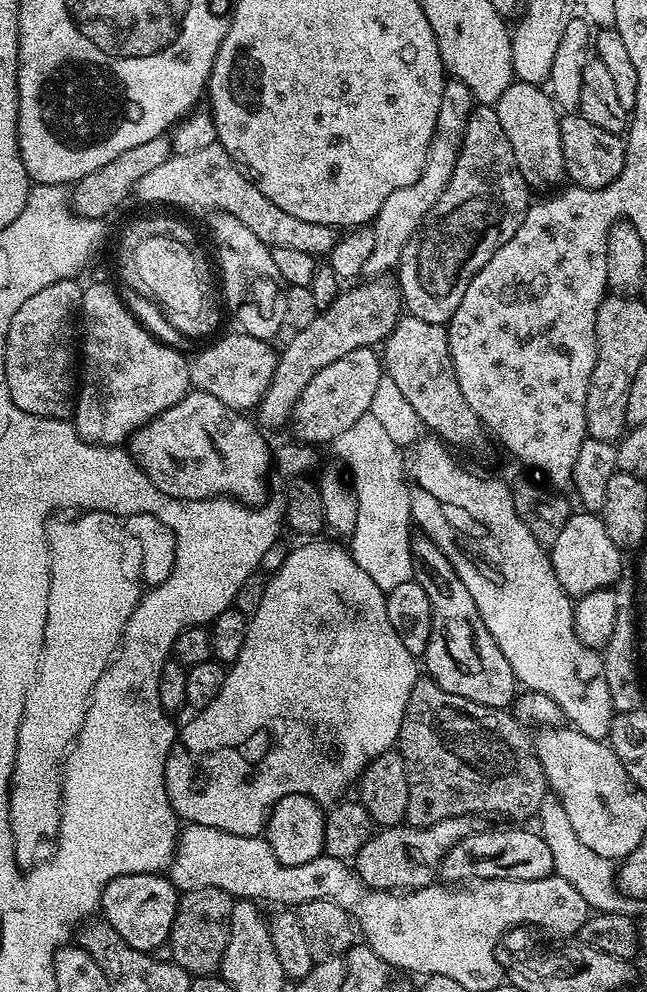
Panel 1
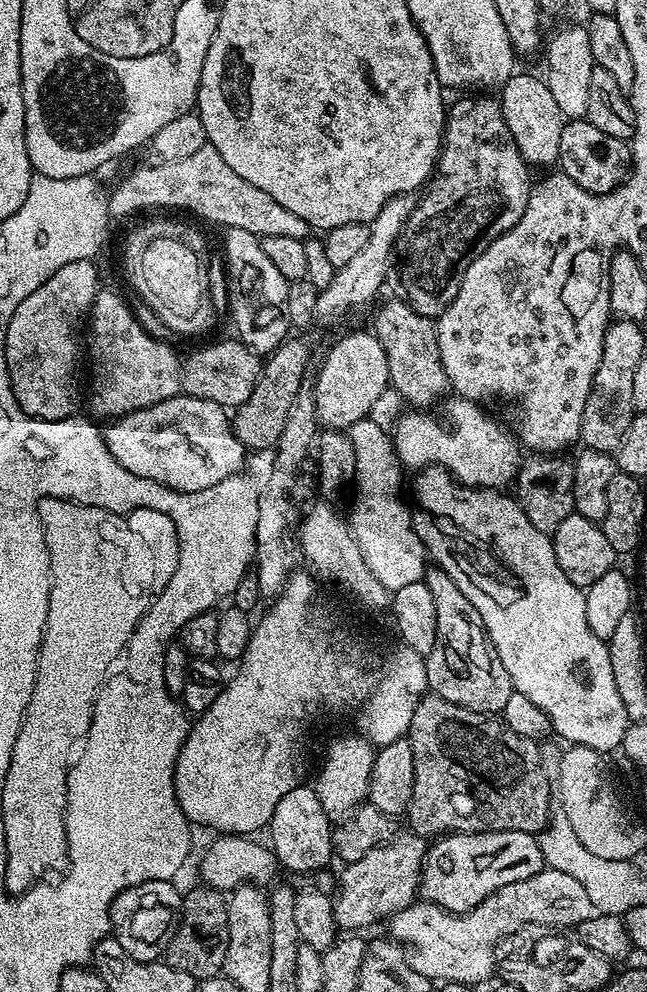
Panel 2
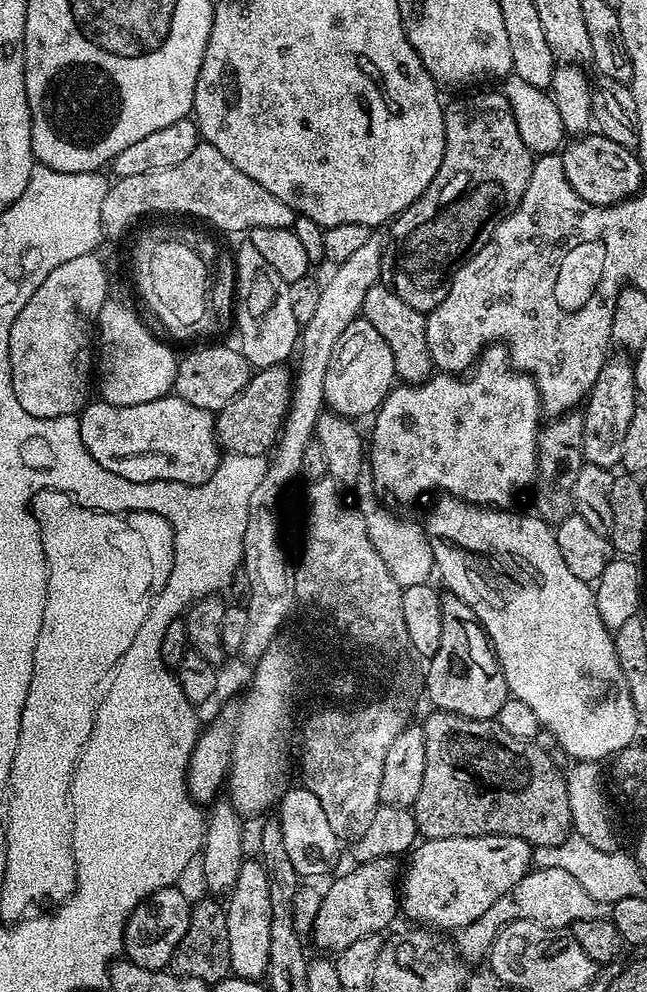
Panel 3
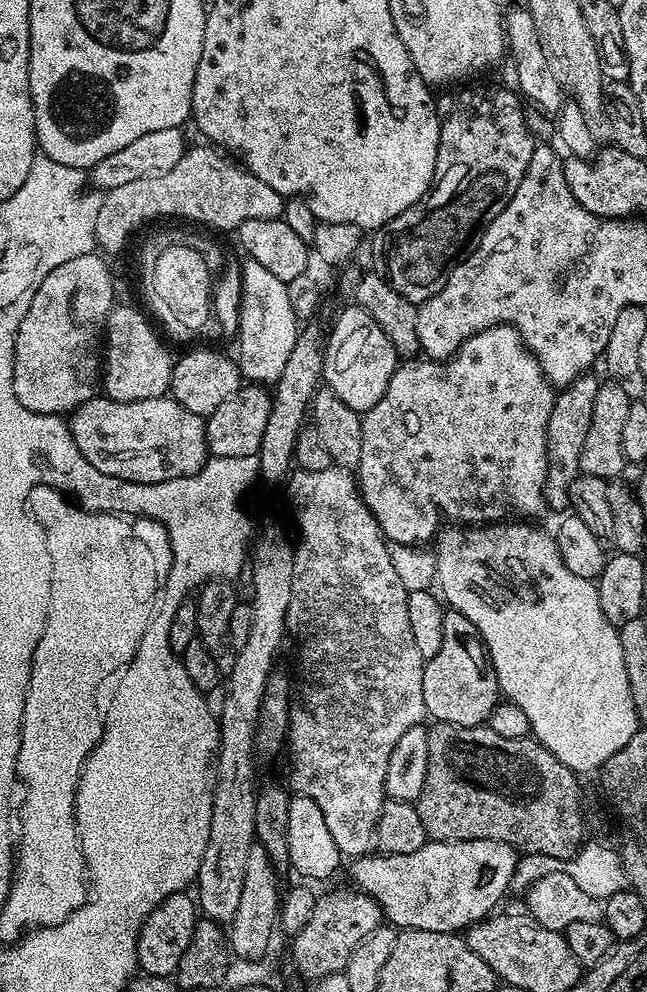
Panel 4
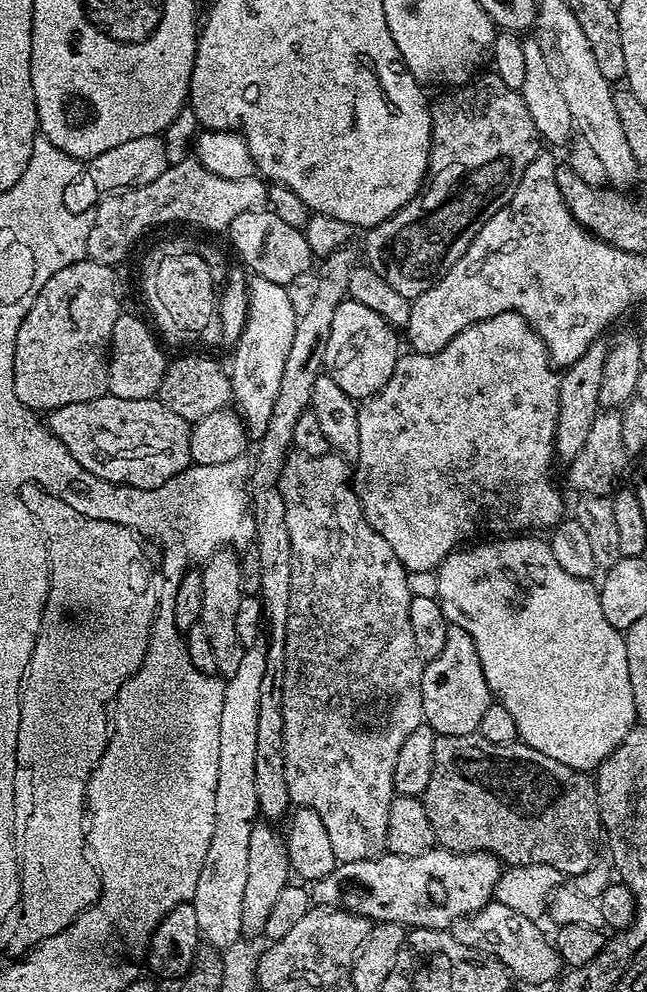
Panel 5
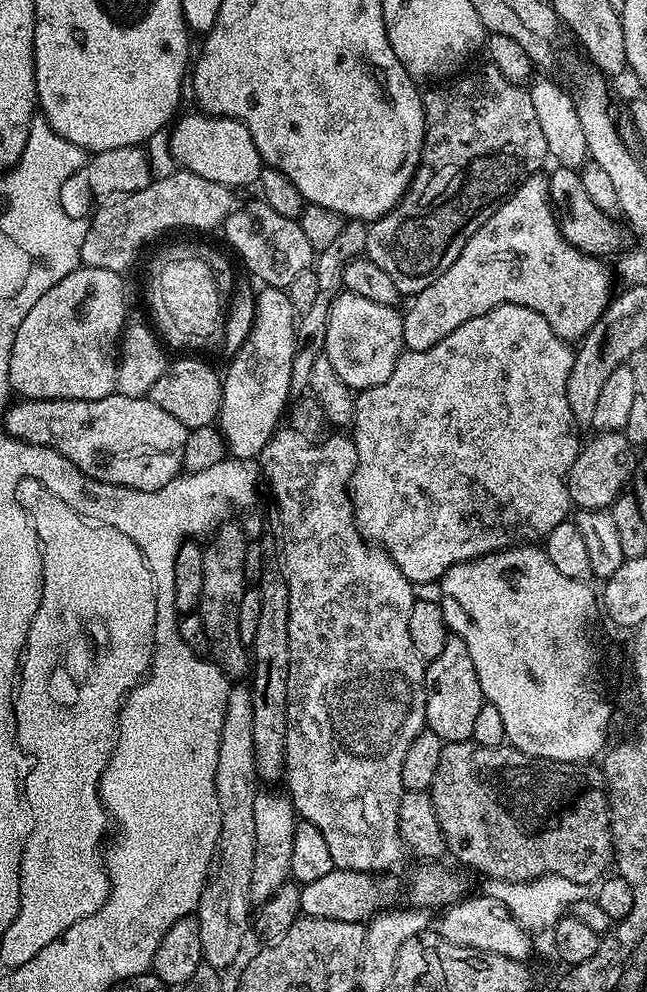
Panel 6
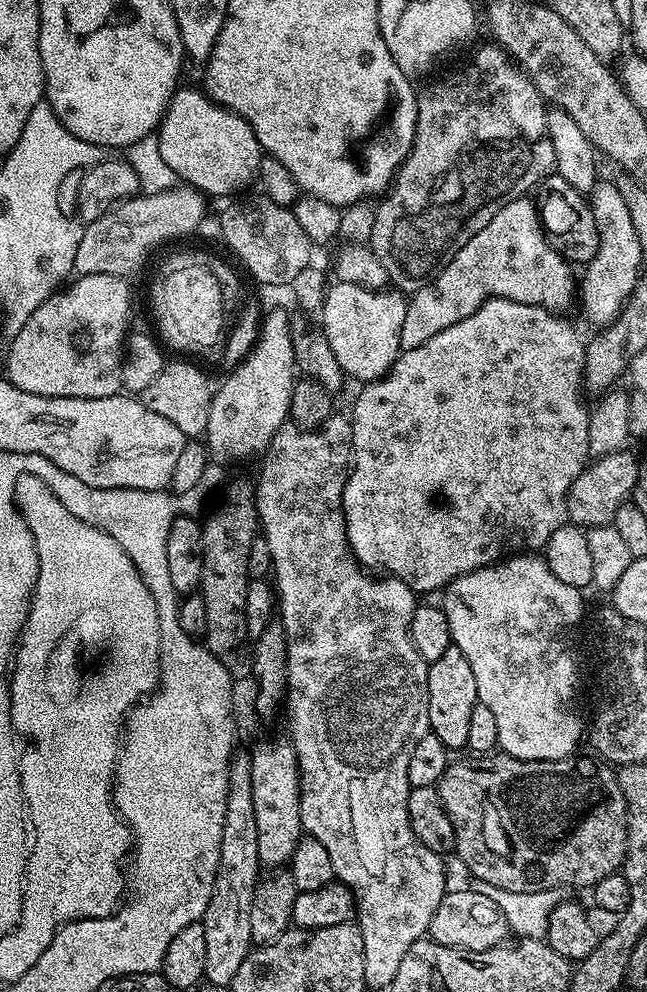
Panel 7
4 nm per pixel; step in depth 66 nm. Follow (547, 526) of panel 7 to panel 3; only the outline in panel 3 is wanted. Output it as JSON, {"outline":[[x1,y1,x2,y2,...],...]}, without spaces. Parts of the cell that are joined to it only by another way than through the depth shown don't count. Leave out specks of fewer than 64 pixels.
{"outline":[[490,344,485,347,484,351,481,352,479,360,476,361,474,367,467,374,433,374,428,377,427,380,422,384,405,384,401,383,399,386,393,387,392,391,389,392,388,397,382,401,379,408,376,409,374,413,374,419,371,421,372,424,372,436,370,432,370,443,366,448,366,460,370,465,370,476,372,472,372,480,377,484,378,487,381,488,382,491,385,492,388,496,393,496,394,499,397,500,400,504,412,504,416,499,419,498,423,492,432,492,435,488,441,488,439,491,441,493,457,496,459,500,464,500,467,504,482,504,486,508,502,508,505,510,511,509,513,507,512,504,516,499,519,498,520,495,527,493,529,491,530,485,536,479,536,440,540,436,540,430,542,427,542,409,540,407,540,395,538,394,538,386,534,383,531,376,527,376,524,372,517,372,515,368,512,366,512,361,508,355,508,350,505,345,499,344]]}

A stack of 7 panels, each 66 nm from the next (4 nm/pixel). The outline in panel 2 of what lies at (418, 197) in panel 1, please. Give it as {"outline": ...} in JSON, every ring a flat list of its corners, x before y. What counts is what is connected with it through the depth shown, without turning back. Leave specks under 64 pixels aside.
{"outline":[[403,192,401,196,395,196,378,210,372,223,368,225,370,238,366,241,366,246,354,257,353,261,346,262,346,266,336,269,334,278,330,286,319,291,318,306,316,307,316,320,319,323,332,324,335,320,343,318,347,312,352,312,355,308,360,308,363,304,368,304,380,292,380,287,384,284,384,279,388,276,388,267,393,267,392,251,397,251,404,235,404,228,408,224,410,214,415,210,418,203,416,192]]}

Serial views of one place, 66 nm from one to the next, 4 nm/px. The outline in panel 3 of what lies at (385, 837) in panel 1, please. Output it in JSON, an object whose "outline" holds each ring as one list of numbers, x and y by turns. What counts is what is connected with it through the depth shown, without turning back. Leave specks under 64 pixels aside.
{"outline":[[383,856,377,860,371,860,365,864,357,863,356,868,349,870,345,876,340,876,327,889,323,889,320,906,318,908,318,918,314,920,314,926,310,933,310,939,320,948,325,948,325,953,338,954,350,942,358,942,358,938,363,936,374,936,383,933,383,928,388,928,398,916,398,868,397,861,391,856]]}

